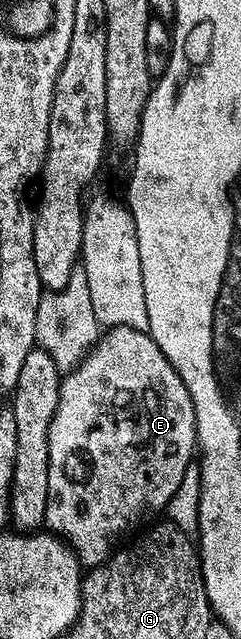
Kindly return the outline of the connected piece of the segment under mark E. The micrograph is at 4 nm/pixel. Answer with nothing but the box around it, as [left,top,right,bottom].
[45,328,196,564]

